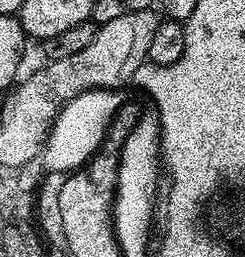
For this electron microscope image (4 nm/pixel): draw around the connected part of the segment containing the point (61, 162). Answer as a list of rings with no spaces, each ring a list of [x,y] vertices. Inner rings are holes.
[[[97,88],[75,97],[56,116],[48,138],[46,164],[48,171],[71,173],[84,166],[105,139],[115,113],[127,101],[126,92],[120,88]]]

